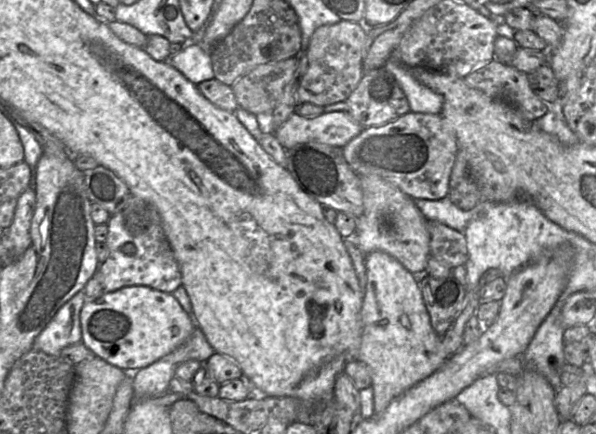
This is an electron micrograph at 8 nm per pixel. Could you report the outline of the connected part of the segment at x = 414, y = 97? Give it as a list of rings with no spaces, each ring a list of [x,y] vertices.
[[[394,55],[383,66],[391,73],[403,90],[410,107],[410,112],[440,114],[443,97],[417,81],[410,69],[404,66]]]

